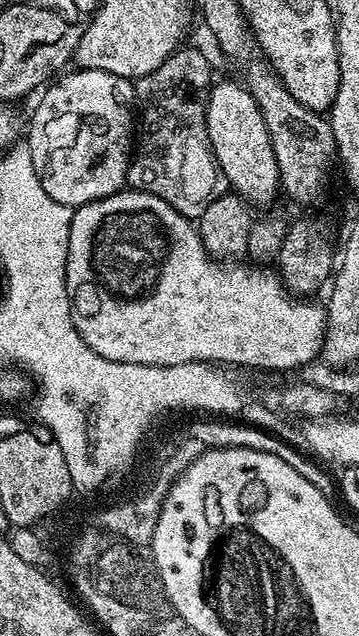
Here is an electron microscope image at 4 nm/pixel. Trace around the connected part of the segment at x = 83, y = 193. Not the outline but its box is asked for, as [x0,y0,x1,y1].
[29,68,137,207]

